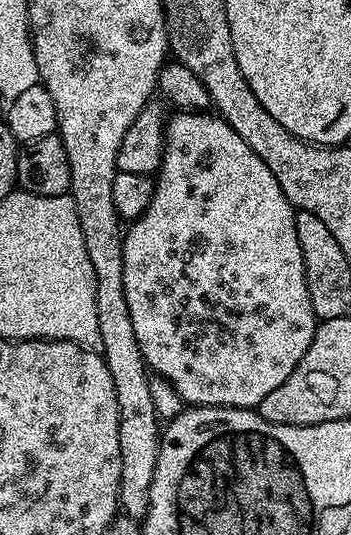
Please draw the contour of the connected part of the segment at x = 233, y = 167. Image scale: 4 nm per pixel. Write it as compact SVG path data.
M178 111L167 120L166 146L162 152L162 165L158 168L154 182L152 203L148 203L145 211L125 230L122 239L122 246L124 247L124 299L128 299L128 315L132 315L132 331L136 331L136 343L140 343L140 351L144 355L147 366L155 374L158 372L164 380L170 381L171 387L186 400L185 404L187 406L211 405L212 407L254 409L264 399L264 395L270 394L271 391L276 391L276 387L280 387L280 383L284 383L284 379L288 379L288 375L292 375L292 371L296 371L296 363L300 363L300 359L304 359L304 351L308 351L308 347L312 343L314 330L318 328L319 320L314 316L312 299L308 295L304 259L300 255L300 239L296 239L295 212L294 206L286 198L284 191L280 191L280 183L276 183L276 175L272 175L272 171L268 171L268 163L264 163L264 159L260 159L260 155L256 155L256 151L252 151L252 147L248 147L248 143L244 143L244 139L240 139L240 135L236 135L236 131L232 131L232 127L224 118L210 111L203 111L201 113Z

